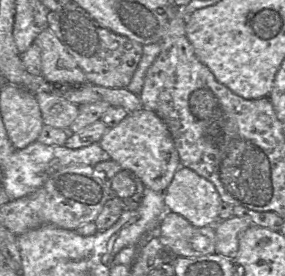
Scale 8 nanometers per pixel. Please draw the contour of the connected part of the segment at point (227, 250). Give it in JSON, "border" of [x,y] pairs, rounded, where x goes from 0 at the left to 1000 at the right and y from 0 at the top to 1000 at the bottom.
{"border":[[[818,783],[796,797],[772,797],[754,815],[758,920],[818,938],[839,895],[839,855],[891,815],[881,797]]]}

